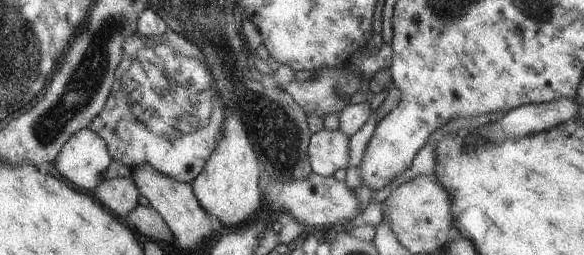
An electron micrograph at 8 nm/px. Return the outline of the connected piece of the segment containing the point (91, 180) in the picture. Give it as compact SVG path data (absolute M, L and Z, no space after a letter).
M84 128L64 145L56 165L57 171L65 177L66 181L71 181L81 189L93 191L105 180L104 174L112 161L112 154L109 153L105 139L93 129Z

